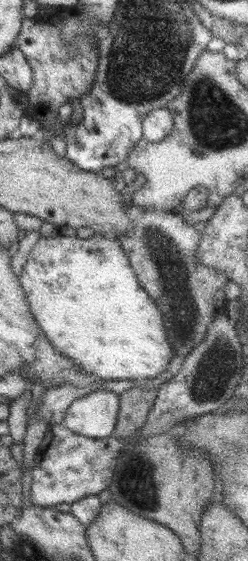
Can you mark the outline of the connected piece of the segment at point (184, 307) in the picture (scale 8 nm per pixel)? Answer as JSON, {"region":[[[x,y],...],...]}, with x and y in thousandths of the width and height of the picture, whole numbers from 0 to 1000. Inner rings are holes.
{"region":[[[552,308],[548,316],[512,326],[508,333],[488,340],[484,367],[504,373],[504,380],[512,380],[540,401],[528,410],[488,414],[464,419],[460,424],[480,428],[484,442],[504,446],[504,453],[520,460],[520,471],[544,481],[544,492],[552,492],[569,513],[609,528],[609,535],[641,549],[661,570],[657,578],[665,579],[673,602],[702,624],[698,640],[710,642],[710,647],[722,647],[722,642],[734,642],[790,613],[819,606],[827,590],[851,578],[859,565],[891,554],[899,545],[911,545],[903,512],[919,503],[919,496],[899,485],[883,487],[790,465],[782,449],[806,426],[806,414],[782,410],[778,399],[746,396],[746,389],[730,381],[714,381],[706,374],[641,374],[641,371],[617,371],[617,367],[536,364],[536,342],[577,332],[585,324],[589,314]]]}

